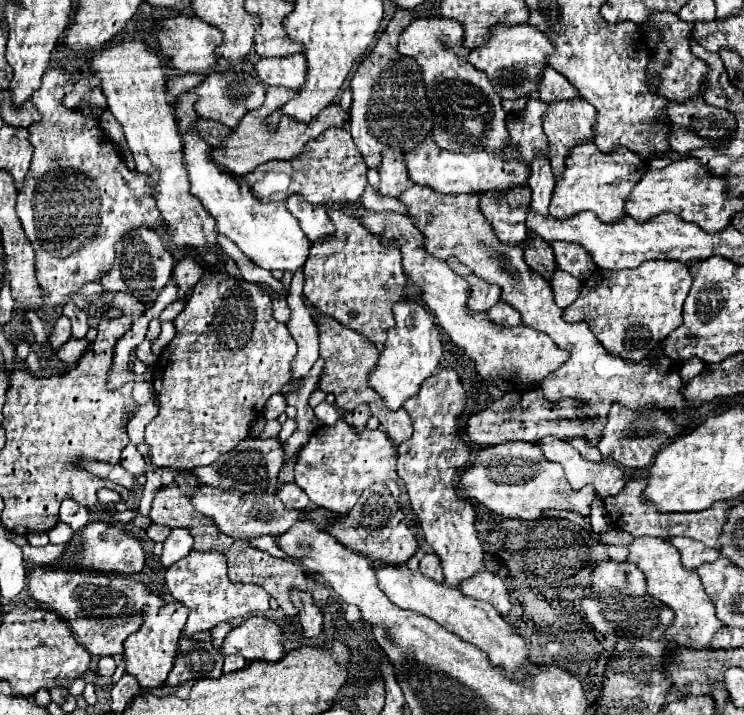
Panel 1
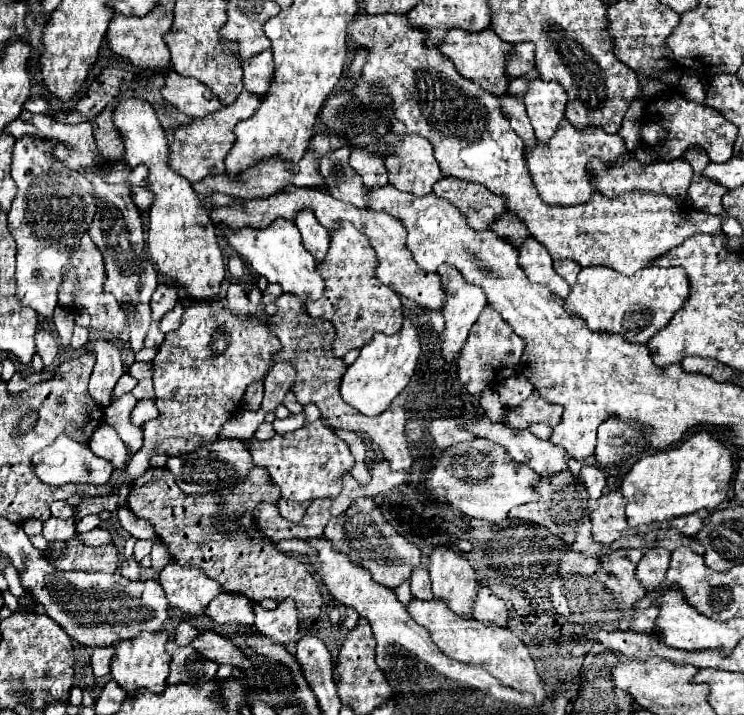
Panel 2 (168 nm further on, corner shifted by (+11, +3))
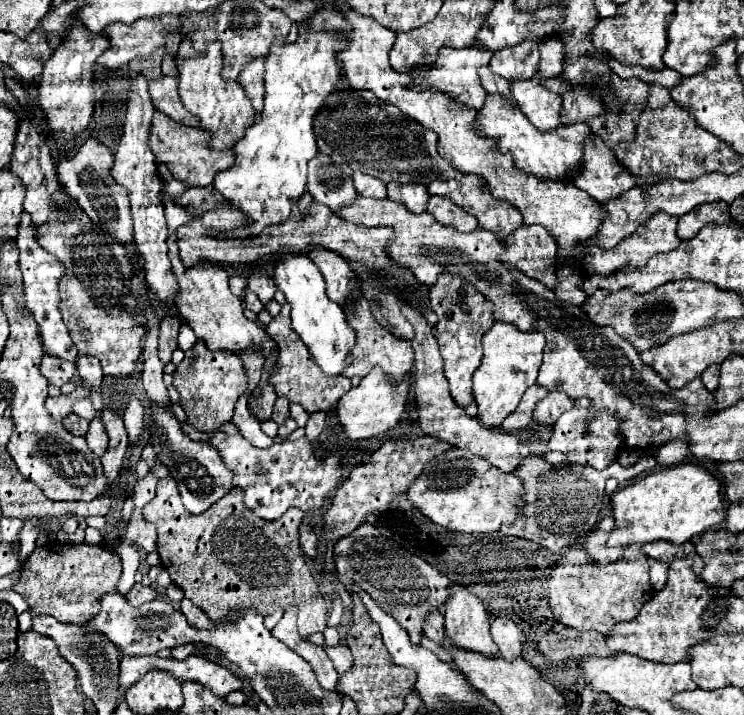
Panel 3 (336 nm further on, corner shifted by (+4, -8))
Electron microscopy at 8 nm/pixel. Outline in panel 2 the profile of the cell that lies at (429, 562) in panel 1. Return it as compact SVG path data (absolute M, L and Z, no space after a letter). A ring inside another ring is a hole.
M423 565L417 567L417 569L413 569L409 581L411 581L411 593L413 593L417 599L433 599L429 573L427 573L427 569L425 569Z

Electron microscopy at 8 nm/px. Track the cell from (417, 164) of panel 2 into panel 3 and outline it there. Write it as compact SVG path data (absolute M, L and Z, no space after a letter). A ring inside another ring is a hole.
M390 182L386 186L388 198L404 204L412 214L422 214L426 210L426 202L430 198L428 190L422 184L396 184Z

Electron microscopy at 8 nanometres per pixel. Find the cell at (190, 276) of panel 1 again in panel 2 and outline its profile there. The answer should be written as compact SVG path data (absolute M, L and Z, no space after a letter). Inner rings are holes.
M161 283L153 297L151 297L151 317L155 321L159 321L167 311L171 311L175 307L175 303L179 301L179 295L177 295L177 287L173 285L165 285Z

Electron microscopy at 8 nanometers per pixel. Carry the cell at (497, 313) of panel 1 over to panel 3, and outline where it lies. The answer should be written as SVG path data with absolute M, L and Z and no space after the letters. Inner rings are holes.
M494 322L484 334L484 358L474 374L474 398L478 404L478 420L488 428L500 428L502 420L516 410L522 394L536 382L542 364L544 336L540 332L520 332L508 322Z

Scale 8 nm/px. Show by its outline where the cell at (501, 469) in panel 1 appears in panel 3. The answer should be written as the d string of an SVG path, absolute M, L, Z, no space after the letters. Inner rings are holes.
M458 448L428 462L422 474L410 484L406 494L414 508L418 508L434 524L464 534L498 532L504 522L514 522L522 508L520 478L500 472L480 456L460 458Z

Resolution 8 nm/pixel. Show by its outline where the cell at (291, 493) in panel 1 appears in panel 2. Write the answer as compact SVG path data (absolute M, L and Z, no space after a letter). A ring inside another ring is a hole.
M283 497L277 501L277 507L279 507L281 515L285 519L289 519L289 521L301 521L301 517L305 513L305 507L301 503L297 503L297 501L285 501Z

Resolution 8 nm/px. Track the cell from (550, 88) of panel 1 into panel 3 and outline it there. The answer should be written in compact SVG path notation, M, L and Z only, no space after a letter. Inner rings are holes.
M526 40L524 44L516 44L512 48L504 48L492 54L490 70L506 80L530 80L540 62L538 44Z

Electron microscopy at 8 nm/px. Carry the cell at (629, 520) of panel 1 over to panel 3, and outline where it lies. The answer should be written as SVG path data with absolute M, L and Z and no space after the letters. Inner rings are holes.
M604 518L598 528L592 532L592 536L588 536L588 556L594 564L612 564L622 556L624 548L606 548L606 540L608 540L608 532L614 528L614 520L612 518Z

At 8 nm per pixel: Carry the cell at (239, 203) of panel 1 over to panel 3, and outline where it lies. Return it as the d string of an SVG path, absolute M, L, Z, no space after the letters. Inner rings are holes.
M288 254L282 260L278 260L272 276L276 280L276 286L286 294L286 300L292 306L292 328L310 350L314 362L328 376L342 374L342 370L348 366L346 358L350 356L356 344L356 332L348 324L344 310L332 300L328 300L324 290L324 278L316 264L312 264L312 260L304 254Z

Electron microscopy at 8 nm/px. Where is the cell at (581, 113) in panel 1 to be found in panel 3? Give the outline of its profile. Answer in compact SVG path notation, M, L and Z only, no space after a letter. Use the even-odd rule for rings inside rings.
M538 78L512 82L512 96L518 102L518 108L538 130L552 130L560 126L560 108L562 96L540 86Z

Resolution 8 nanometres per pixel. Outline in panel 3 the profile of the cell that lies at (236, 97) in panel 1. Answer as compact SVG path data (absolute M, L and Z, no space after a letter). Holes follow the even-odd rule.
M164 76L160 80L150 82L150 92L152 92L152 104L156 110L162 114L170 116L172 120L184 124L184 126L198 126L198 118L194 118L182 104L178 96L178 82L176 76Z

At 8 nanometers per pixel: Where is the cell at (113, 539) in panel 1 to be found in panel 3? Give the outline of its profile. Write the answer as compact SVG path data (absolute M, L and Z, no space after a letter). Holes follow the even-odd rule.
M134 584L134 588L126 594L126 600L128 604L132 606L142 606L146 602L152 602L156 598L156 592L154 588L144 588L142 584Z

